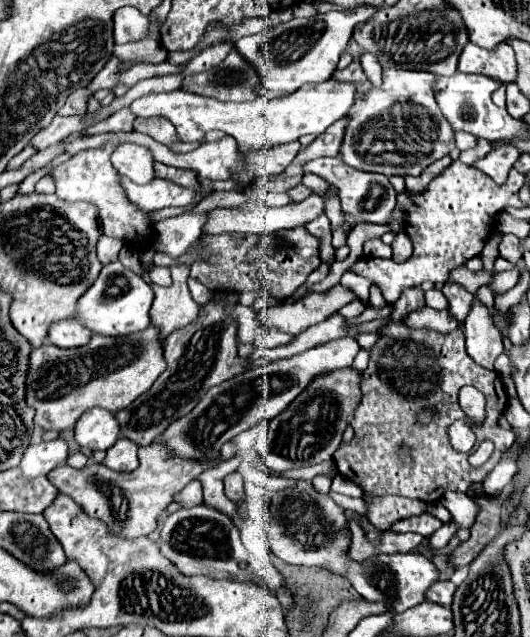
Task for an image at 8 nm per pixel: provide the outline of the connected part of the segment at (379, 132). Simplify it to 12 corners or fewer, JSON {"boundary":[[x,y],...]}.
{"boundary":[[360,58],[334,80],[356,86],[340,158],[418,176],[450,154],[454,130],[434,74]]}

